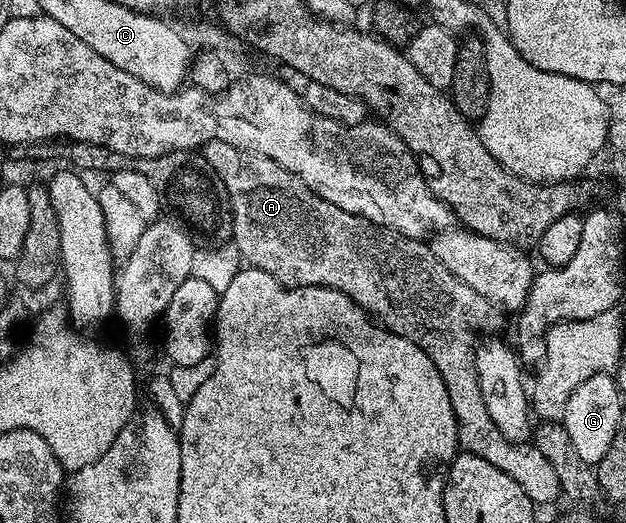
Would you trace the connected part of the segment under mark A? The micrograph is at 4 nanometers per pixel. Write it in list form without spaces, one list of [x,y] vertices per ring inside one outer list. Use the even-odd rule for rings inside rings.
[[[211,141],[211,143],[206,144],[204,154],[206,154],[207,165],[211,167],[209,170],[212,172],[213,178],[217,180],[217,182],[218,179],[222,182],[222,187],[226,190],[227,197],[230,198],[230,223],[234,226],[234,238],[232,238],[232,243],[238,248],[241,258],[245,260],[249,266],[260,269],[264,273],[268,273],[277,283],[281,283],[284,287],[331,287],[332,289],[336,289],[340,293],[347,295],[360,310],[366,312],[367,316],[373,319],[375,324],[385,327],[386,330],[396,333],[400,337],[412,341],[420,349],[424,349],[424,353],[428,353],[432,365],[436,365],[439,380],[446,386],[446,397],[449,399],[452,409],[454,410],[454,421],[458,433],[459,448],[461,448],[465,454],[484,457],[484,461],[496,465],[496,469],[500,469],[500,473],[508,473],[508,477],[512,477],[512,481],[516,481],[516,485],[520,485],[520,489],[524,489],[524,493],[528,493],[528,497],[536,505],[550,503],[561,493],[562,487],[564,487],[563,480],[559,479],[552,462],[548,461],[547,457],[544,457],[544,453],[534,445],[528,445],[523,451],[517,451],[517,449],[514,448],[513,438],[508,437],[504,433],[500,433],[500,429],[496,429],[496,424],[492,422],[492,417],[488,417],[488,409],[484,409],[484,397],[480,397],[480,381],[476,377],[474,348],[483,333],[497,332],[494,330],[498,327],[497,313],[499,314],[499,312],[496,310],[495,304],[489,303],[484,297],[480,297],[480,293],[476,293],[476,289],[468,289],[468,285],[464,285],[464,281],[460,281],[455,277],[455,275],[430,252],[429,246],[427,246],[423,240],[409,239],[408,237],[404,237],[399,231],[393,231],[387,227],[382,227],[378,223],[368,221],[363,215],[353,215],[344,209],[340,209],[336,205],[332,205],[328,201],[324,201],[324,197],[320,197],[312,188],[308,185],[304,185],[304,181],[300,181],[300,177],[296,177],[288,169],[276,165],[276,161],[272,161],[263,155],[257,155],[255,151],[239,151],[237,147],[228,145],[224,141]]]

